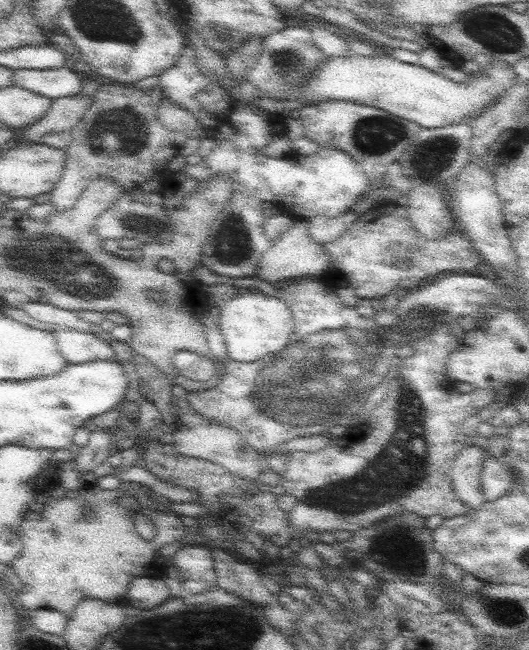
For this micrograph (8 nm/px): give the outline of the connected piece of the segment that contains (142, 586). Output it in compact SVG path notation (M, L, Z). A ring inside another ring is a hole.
M136 578L132 580L132 590L128 590L128 598L132 596L132 602L128 606L134 608L154 608L160 606L172 597L168 584L162 578Z

